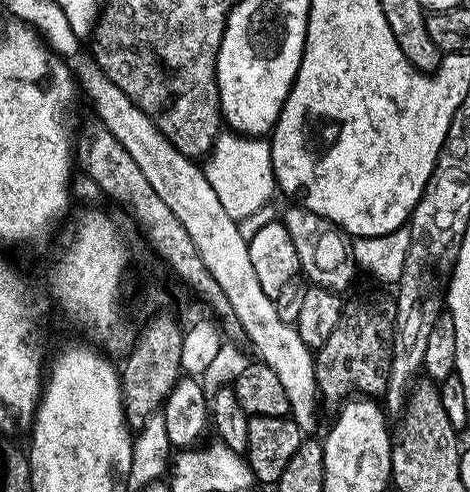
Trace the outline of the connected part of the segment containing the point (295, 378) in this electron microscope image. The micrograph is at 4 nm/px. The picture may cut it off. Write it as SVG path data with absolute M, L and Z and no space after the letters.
M88 61L82 65L81 87L97 110L94 111L96 118L117 138L119 145L123 145L123 149L135 157L135 165L143 169L143 177L147 177L151 189L163 197L163 205L167 205L167 209L179 217L179 225L187 229L187 237L191 237L194 242L203 265L207 265L211 277L219 281L219 289L223 289L227 301L231 301L235 317L239 317L239 325L243 325L245 339L253 342L257 350L256 358L275 369L287 393L291 418L300 425L302 432L312 432L309 430L313 427L313 395L315 399L318 394L317 378L313 372L314 352L303 341L303 337L299 337L294 324L285 324L279 318L274 300L263 293L263 285L259 285L259 277L255 277L255 265L251 265L249 240L246 232L241 232L242 224L223 209L204 170L192 158L180 152L153 124L151 117L133 104L127 93L123 93L119 86L109 80L95 62Z

